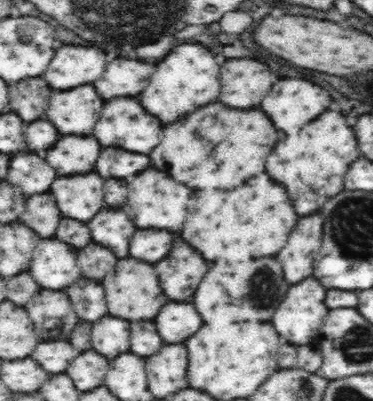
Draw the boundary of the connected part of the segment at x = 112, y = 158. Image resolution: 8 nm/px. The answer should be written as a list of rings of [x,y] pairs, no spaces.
[[[105,148],[97,160],[95,170],[105,178],[125,178],[143,172],[151,166],[145,154],[133,154],[119,148]]]

